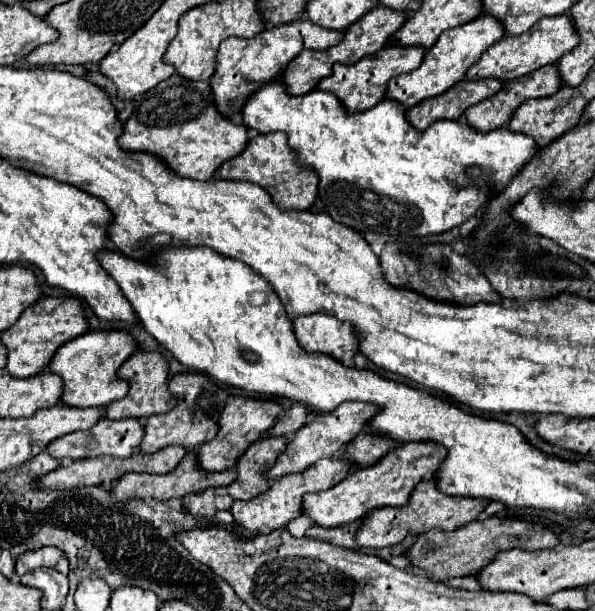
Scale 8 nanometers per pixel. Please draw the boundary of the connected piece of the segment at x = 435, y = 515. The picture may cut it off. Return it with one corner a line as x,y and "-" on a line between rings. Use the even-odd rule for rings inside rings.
429,478
429,480
419,482
419,486
413,490
413,494
405,506
381,508
381,510
373,510
371,514
367,514
367,518
361,526
361,534
357,534
357,542
359,542
359,546
365,546
365,548
387,548
387,546
401,544
407,538
415,538
431,528
457,530
457,528
477,520
477,516
487,506
489,506
489,500
483,500
483,498
447,496
437,490
435,478

